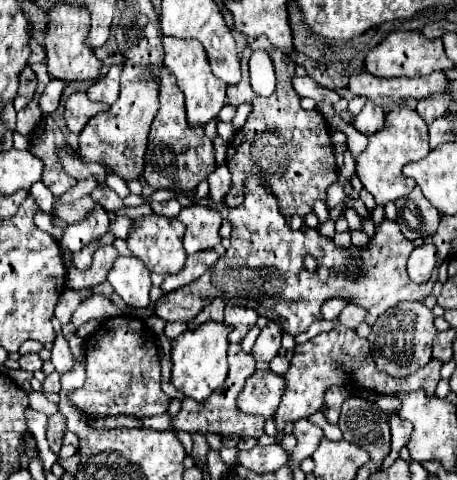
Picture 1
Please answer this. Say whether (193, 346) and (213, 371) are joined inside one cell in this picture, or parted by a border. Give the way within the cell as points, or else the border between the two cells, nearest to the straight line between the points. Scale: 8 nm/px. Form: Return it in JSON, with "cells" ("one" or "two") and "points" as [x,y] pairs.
{"cells":"one","points":[[204,358]]}

